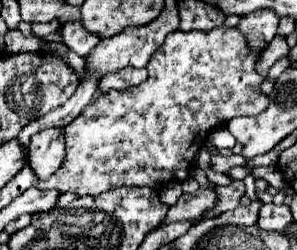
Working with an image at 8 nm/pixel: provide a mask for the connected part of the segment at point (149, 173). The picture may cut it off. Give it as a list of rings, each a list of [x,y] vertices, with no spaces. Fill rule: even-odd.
[[[216,27],[210,33],[200,33],[200,31],[174,31],[166,37],[164,45],[152,55],[150,63],[148,63],[148,79],[142,81],[142,85],[136,85],[134,89],[124,89],[124,91],[110,91],[110,93],[98,93],[98,97],[70,123],[66,125],[66,157],[62,167],[46,181],[40,181],[36,187],[38,189],[58,189],[60,193],[76,193],[76,195],[100,195],[104,191],[116,189],[116,187],[154,187],[154,185],[166,185],[172,181],[184,181],[188,175],[172,175],[178,171],[186,171],[194,161],[196,153],[202,149],[200,145],[206,143],[206,137],[210,135],[212,129],[216,129],[218,125],[228,123],[232,117],[236,115],[258,115],[268,107],[268,97],[260,93],[260,83],[264,81],[256,71],[254,65],[258,61],[258,53],[252,53],[246,47],[246,39],[242,37],[242,33],[238,33],[238,29],[228,29],[228,27]]]

